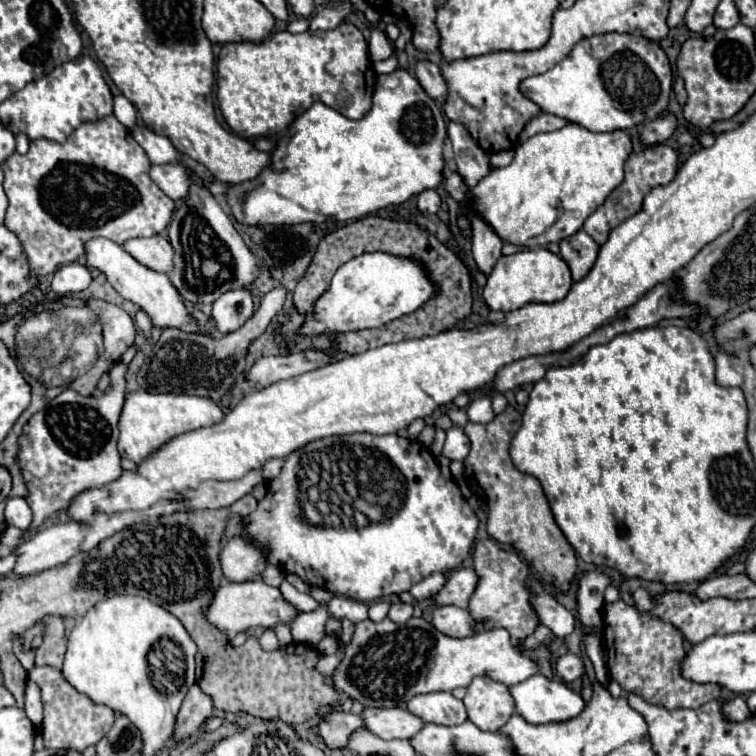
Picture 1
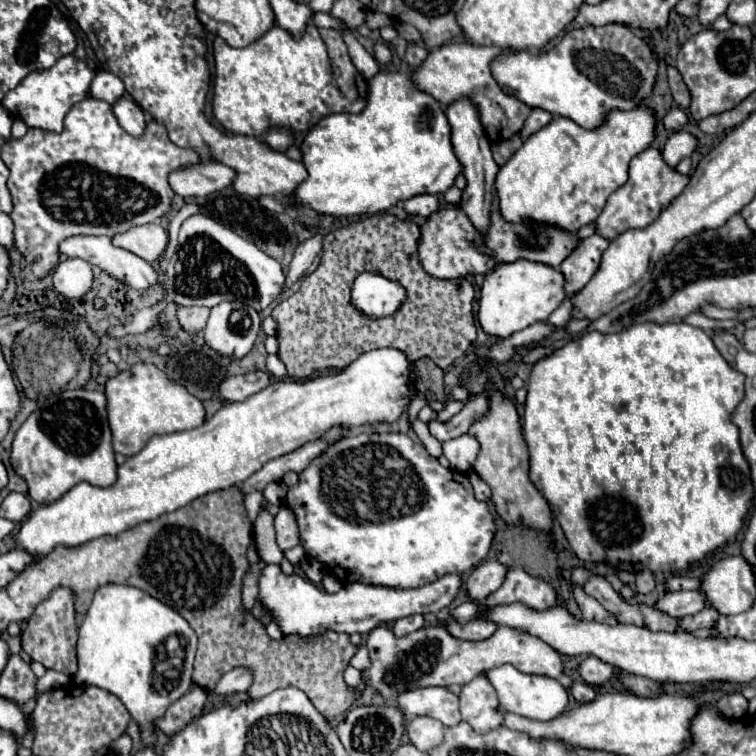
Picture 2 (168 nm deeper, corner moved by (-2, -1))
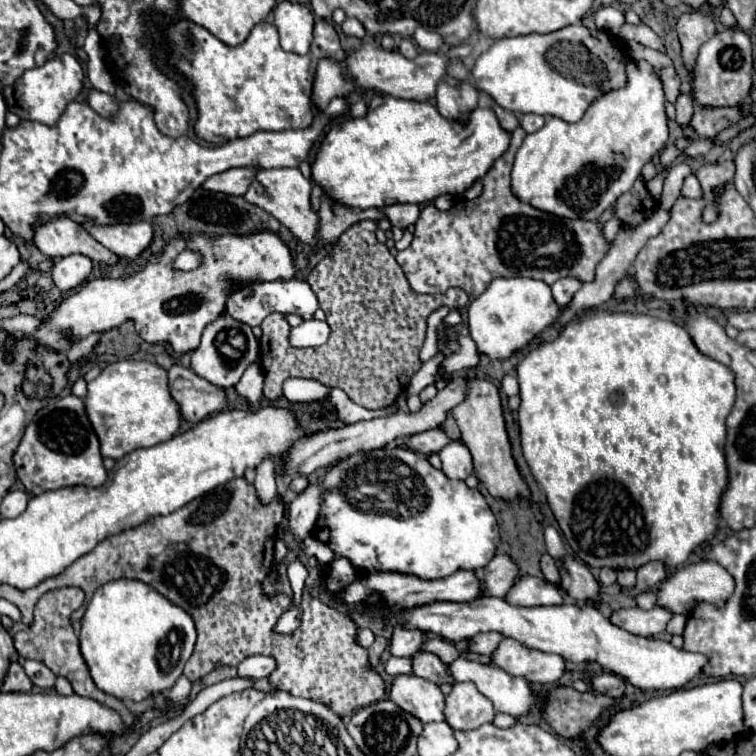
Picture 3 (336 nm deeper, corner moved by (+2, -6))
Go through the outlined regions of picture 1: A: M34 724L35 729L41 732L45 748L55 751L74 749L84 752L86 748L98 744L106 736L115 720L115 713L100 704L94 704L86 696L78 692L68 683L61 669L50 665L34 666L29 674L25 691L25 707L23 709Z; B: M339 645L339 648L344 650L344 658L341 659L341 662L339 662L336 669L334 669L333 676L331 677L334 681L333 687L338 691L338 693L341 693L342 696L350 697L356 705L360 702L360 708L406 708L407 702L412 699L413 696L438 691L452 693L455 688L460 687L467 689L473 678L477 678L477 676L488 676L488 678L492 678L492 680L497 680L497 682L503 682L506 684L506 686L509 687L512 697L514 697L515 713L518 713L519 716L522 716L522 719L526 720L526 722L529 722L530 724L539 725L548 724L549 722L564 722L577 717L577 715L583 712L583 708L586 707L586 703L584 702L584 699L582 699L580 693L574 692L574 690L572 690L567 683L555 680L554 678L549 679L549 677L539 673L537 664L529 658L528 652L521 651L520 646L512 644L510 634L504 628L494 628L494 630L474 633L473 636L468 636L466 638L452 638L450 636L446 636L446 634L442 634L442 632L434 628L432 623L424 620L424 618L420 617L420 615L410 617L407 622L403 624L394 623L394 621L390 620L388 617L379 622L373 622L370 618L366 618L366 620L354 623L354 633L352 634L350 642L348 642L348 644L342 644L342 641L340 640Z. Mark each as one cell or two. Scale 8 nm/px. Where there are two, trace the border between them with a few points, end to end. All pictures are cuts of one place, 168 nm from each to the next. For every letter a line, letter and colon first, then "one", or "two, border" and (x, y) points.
A: two, border (28, 680), (32, 680), (40, 690), (42, 721), (39, 730)
B: two, border (538, 673), (533, 673), (522, 681), (508, 686)

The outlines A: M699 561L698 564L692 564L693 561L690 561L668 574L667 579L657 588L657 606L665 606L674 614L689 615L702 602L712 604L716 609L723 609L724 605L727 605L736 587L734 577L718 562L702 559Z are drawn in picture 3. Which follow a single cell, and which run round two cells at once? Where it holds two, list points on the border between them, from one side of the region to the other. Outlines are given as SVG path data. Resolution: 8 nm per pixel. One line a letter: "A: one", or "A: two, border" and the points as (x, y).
A: one

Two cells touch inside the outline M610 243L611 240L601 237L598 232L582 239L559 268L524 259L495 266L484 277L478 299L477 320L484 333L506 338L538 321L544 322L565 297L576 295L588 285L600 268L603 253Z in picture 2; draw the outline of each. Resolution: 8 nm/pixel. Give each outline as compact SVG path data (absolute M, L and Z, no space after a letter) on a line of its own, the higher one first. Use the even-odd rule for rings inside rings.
M595 233L591 237L580 240L576 249L560 265L559 270L564 277L564 292L574 296L592 280L600 268L604 251L611 240Z
M524 259L498 264L484 277L478 299L480 307L477 320L484 333L498 338L510 337L538 321L544 322L565 297L564 277L559 268Z

